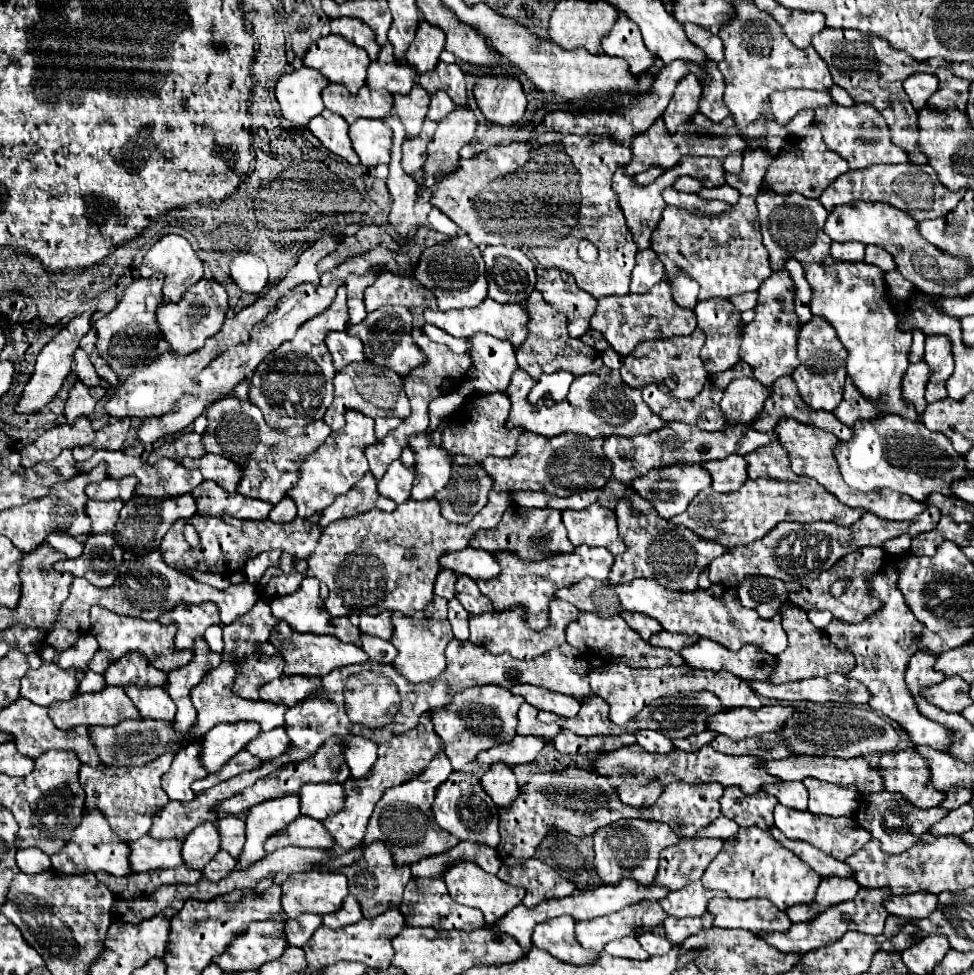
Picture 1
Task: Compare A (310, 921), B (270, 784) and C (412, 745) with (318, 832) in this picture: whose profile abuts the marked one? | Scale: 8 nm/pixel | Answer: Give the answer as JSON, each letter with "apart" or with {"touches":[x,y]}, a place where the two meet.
{"A":"apart","B":"apart","C":{"touches":[329,833]}}

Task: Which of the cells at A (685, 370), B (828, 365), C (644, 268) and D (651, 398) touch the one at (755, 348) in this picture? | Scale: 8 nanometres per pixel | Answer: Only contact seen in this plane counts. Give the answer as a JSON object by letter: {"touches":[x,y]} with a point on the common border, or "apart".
{"A":"apart","B":{"touches":[797,351]},"C":"apart","D":{"touches":[749,366]}}

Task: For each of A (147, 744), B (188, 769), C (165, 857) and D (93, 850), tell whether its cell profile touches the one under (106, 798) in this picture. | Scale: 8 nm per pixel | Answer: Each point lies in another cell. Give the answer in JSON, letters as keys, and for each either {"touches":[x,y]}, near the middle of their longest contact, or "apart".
{"A":{"touches":[148,761]},"B":{"touches":[169,768]},"C":{"touches":[138,837]},"D":{"touches":[108,824]}}

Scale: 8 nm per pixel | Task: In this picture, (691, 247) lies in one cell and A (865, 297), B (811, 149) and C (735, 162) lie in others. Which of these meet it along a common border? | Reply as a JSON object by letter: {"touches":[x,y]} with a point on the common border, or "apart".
{"A":{"touches":[760,232]},"B":{"touches":[766,171]},"C":{"touches":[741,167]}}

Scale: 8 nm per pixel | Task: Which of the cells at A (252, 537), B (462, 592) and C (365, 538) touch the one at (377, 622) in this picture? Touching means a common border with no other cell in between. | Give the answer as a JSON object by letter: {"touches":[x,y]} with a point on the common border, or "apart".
{"A":"apart","B":"apart","C":{"touches":[373,615]}}

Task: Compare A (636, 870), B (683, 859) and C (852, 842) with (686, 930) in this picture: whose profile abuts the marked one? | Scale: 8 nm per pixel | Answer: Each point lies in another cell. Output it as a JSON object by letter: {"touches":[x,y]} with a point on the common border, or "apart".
{"A":"apart","B":"apart","C":"apart"}

